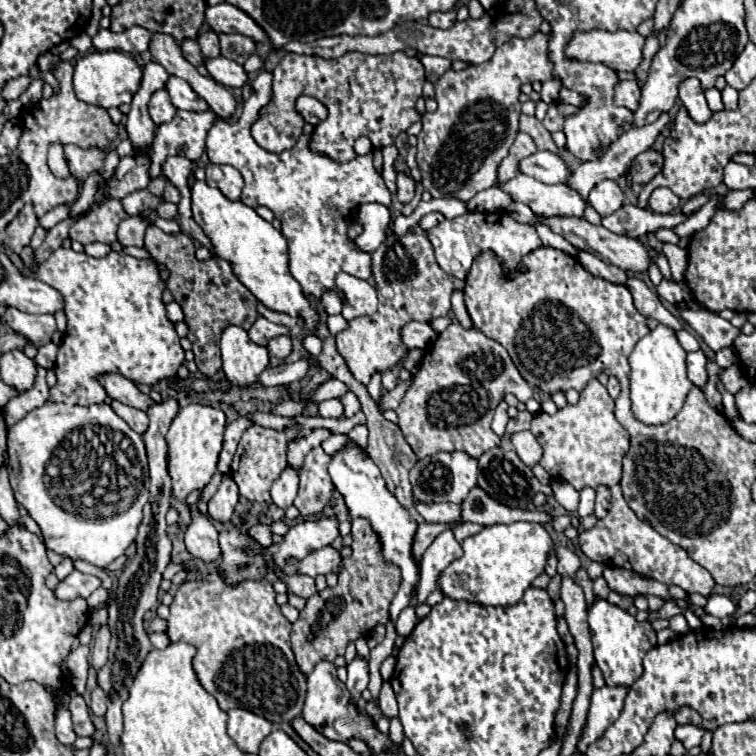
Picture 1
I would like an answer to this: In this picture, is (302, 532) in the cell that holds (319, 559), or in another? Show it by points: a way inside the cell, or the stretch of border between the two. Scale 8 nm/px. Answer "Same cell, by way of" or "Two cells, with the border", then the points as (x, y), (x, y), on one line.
Two cells, with the border (278, 568), (282, 567), (284, 562), (290, 558), (302, 559), (314, 550), (331, 546)

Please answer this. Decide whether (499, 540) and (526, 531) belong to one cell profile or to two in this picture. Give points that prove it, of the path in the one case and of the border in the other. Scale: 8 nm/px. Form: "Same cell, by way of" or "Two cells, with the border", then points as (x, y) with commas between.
Same cell, by way of (512, 533)

